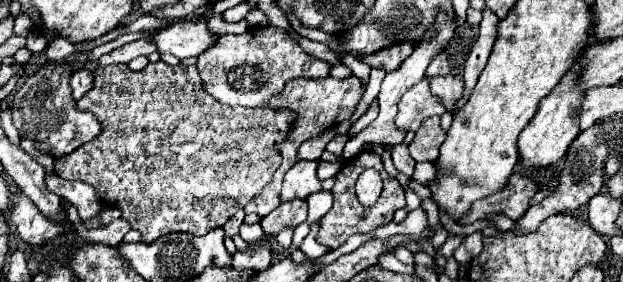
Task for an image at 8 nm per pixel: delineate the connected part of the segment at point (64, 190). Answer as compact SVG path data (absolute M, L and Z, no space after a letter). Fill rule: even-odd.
M48 174L46 176L46 185L50 192L55 193L60 198L72 202L78 208L80 218L92 218L100 212L100 198L96 196L96 192L80 181L62 180L56 174Z

